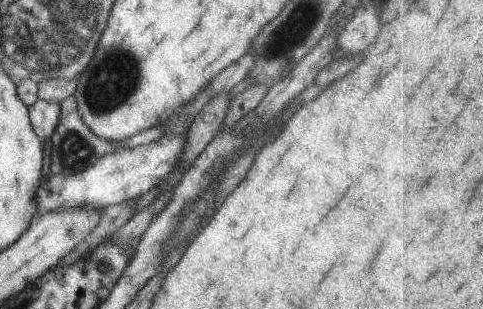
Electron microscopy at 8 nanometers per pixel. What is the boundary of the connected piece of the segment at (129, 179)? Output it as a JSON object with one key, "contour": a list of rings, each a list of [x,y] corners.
{"contour":[[[186,131],[178,135],[163,135],[158,140],[132,148],[121,146],[112,153],[98,158],[93,166],[78,173],[66,175],[47,172],[41,175],[34,197],[34,219],[41,213],[58,211],[65,207],[77,208],[85,205],[103,210],[106,206],[135,199],[160,181],[169,180],[166,175],[176,168],[185,143]]]}

